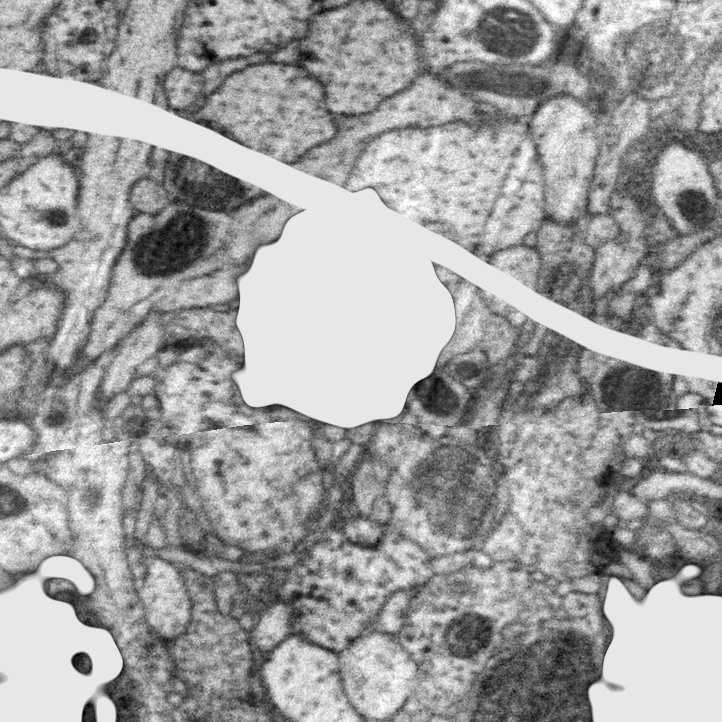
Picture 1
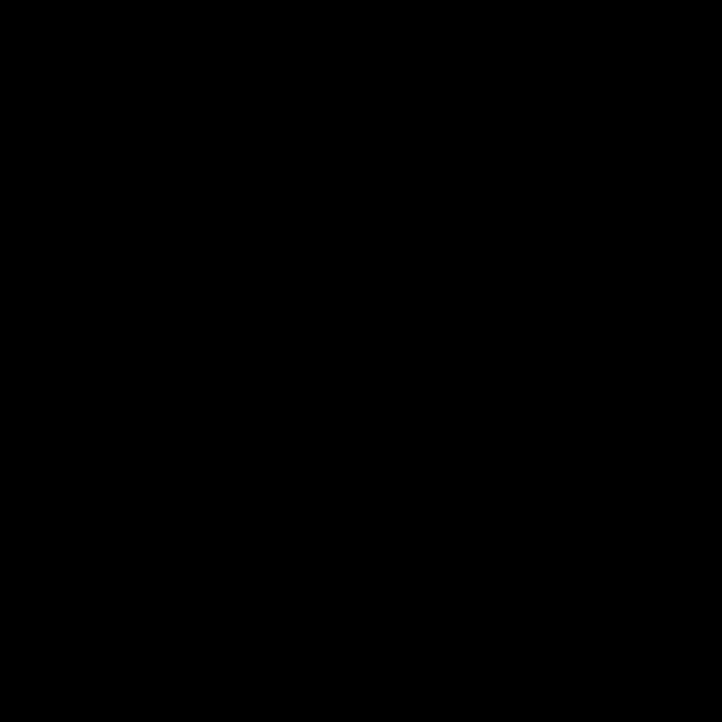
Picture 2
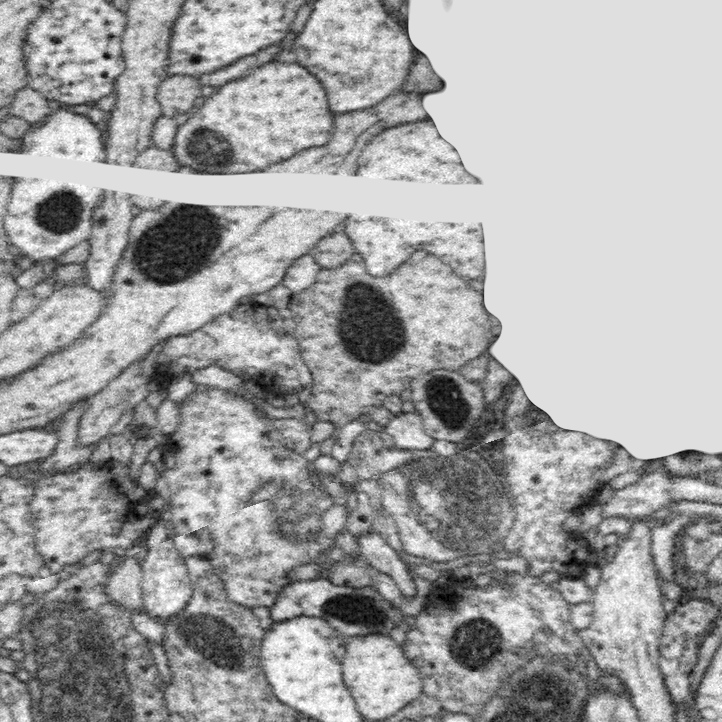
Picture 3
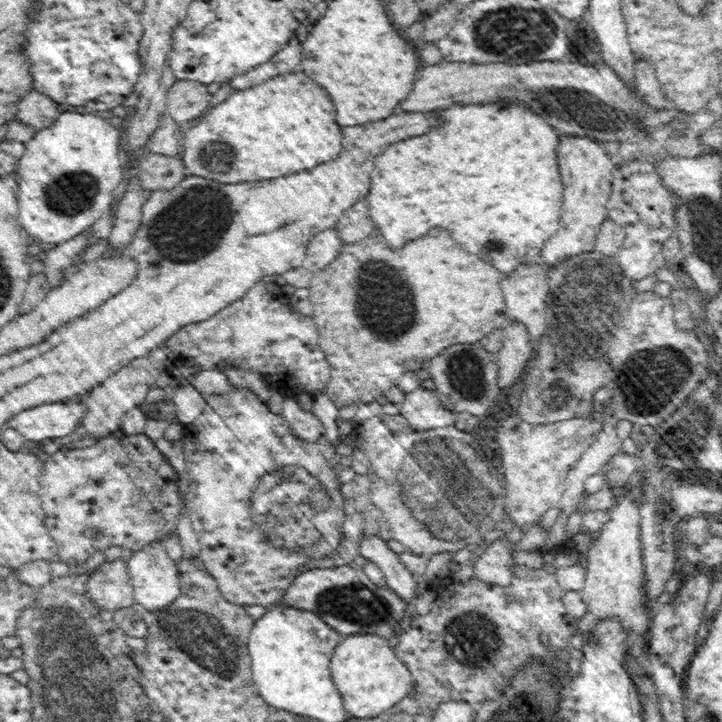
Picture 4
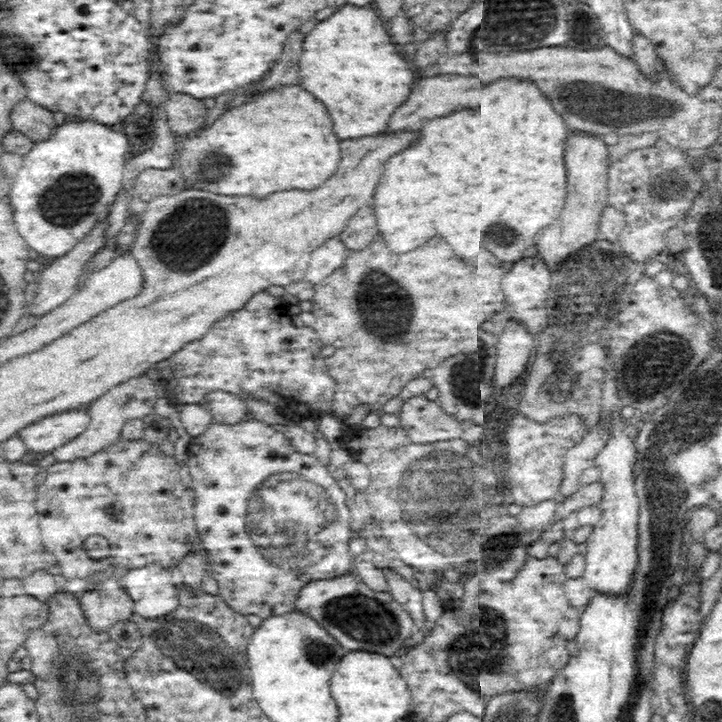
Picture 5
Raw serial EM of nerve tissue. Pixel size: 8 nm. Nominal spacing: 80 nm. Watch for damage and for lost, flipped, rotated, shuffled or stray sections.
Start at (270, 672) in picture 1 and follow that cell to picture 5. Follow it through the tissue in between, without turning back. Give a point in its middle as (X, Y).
(291, 657)

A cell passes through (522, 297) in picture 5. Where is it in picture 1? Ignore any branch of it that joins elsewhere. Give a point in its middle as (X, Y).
(515, 271)

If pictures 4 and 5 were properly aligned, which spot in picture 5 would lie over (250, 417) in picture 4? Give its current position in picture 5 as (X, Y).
(250, 429)

